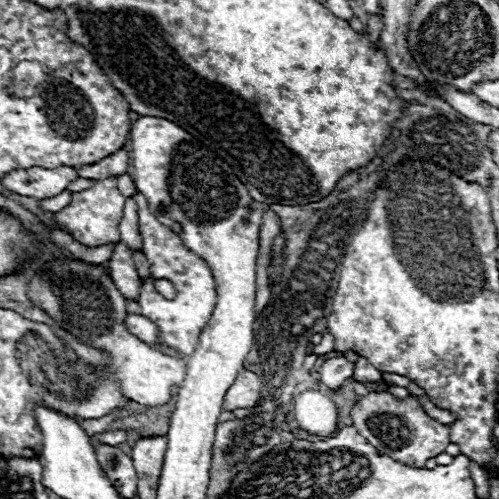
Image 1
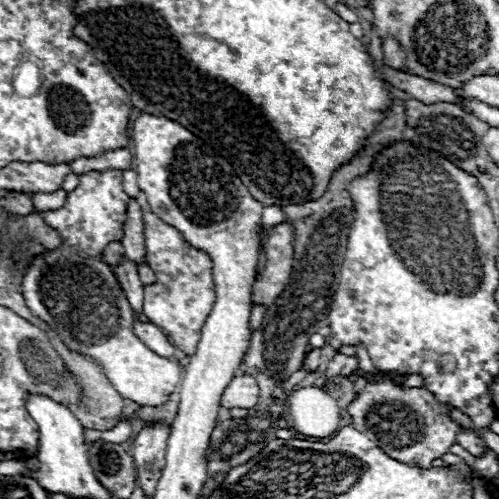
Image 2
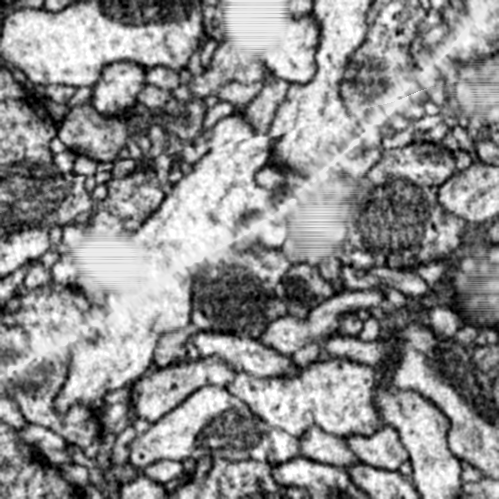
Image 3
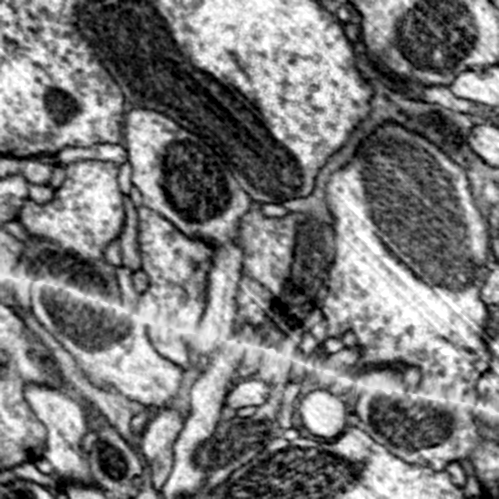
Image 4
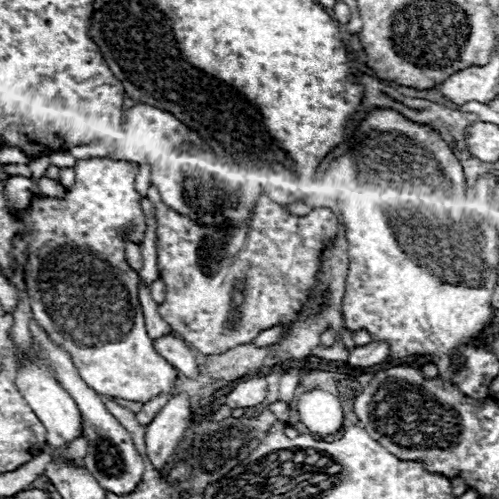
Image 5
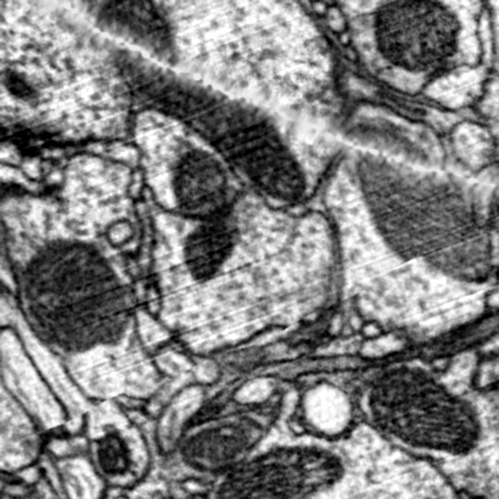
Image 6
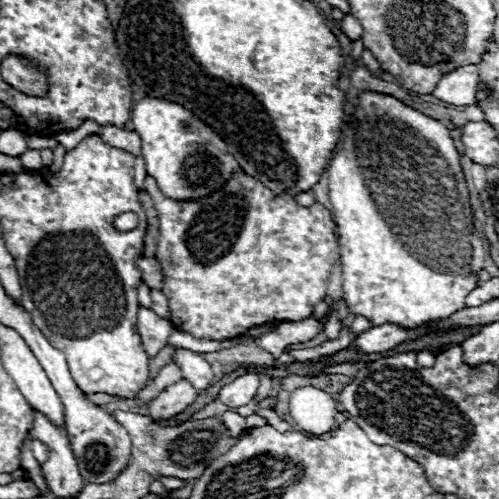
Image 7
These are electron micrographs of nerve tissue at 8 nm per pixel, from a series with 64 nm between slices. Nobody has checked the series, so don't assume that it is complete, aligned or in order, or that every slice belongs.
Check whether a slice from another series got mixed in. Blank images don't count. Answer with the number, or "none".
3

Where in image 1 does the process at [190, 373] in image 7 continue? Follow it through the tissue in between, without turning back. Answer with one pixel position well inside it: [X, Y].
[139, 326]

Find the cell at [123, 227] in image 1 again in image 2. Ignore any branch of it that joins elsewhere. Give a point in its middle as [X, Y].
[134, 232]

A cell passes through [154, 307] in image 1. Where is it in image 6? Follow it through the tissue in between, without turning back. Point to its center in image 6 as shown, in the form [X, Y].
[222, 281]

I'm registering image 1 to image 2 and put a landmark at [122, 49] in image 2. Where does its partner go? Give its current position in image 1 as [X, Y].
[122, 49]

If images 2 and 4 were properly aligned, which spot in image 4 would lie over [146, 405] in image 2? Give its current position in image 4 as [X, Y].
[154, 407]

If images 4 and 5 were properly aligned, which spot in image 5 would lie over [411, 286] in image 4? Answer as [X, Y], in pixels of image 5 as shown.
[427, 290]

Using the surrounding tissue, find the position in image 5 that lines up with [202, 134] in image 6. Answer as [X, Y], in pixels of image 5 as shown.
[195, 125]

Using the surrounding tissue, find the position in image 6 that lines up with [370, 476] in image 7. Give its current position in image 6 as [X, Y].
[385, 476]

